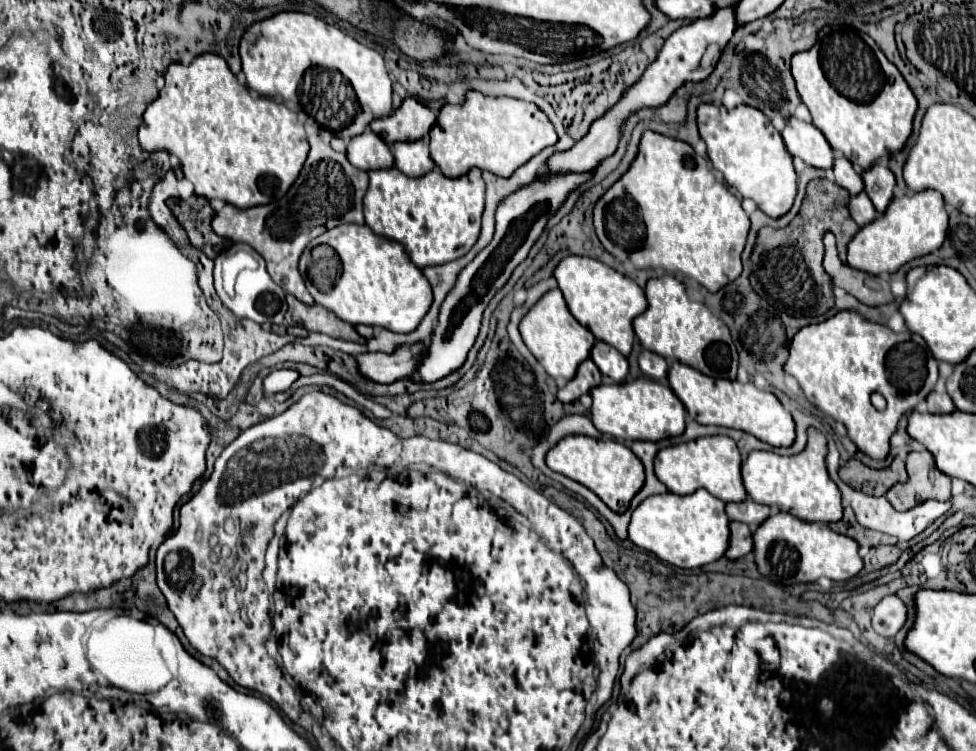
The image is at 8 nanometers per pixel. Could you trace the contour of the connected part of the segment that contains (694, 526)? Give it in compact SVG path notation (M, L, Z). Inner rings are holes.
M696 489L690 495L662 493L646 497L632 513L632 521L628 527L628 539L658 555L662 561L682 567L694 569L706 563L712 563L724 555L728 549L728 517L724 513L724 501L710 495L704 489Z

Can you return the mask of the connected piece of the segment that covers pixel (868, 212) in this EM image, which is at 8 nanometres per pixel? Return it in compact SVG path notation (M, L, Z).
M864 191L850 199L850 215L860 227L870 223L876 217L876 209L874 209L874 205L870 203L870 199L868 199L868 195Z

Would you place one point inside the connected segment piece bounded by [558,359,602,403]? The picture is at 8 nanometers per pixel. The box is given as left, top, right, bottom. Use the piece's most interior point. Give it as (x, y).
(587, 376)

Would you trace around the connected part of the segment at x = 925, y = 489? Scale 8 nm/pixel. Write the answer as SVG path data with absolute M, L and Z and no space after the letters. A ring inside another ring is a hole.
M912 451L906 457L908 481L896 483L886 493L886 499L898 509L912 509L916 503L926 499L948 501L950 499L950 477L938 471L930 451Z

